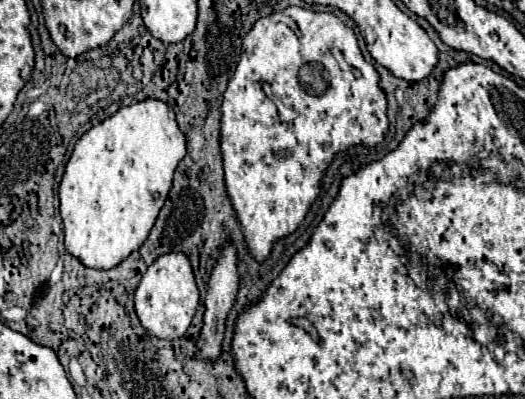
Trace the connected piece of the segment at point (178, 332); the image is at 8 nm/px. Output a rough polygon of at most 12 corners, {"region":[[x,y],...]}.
{"region":[[169,252],[147,268],[135,314],[151,336],[187,332],[199,304],[191,262]]}

